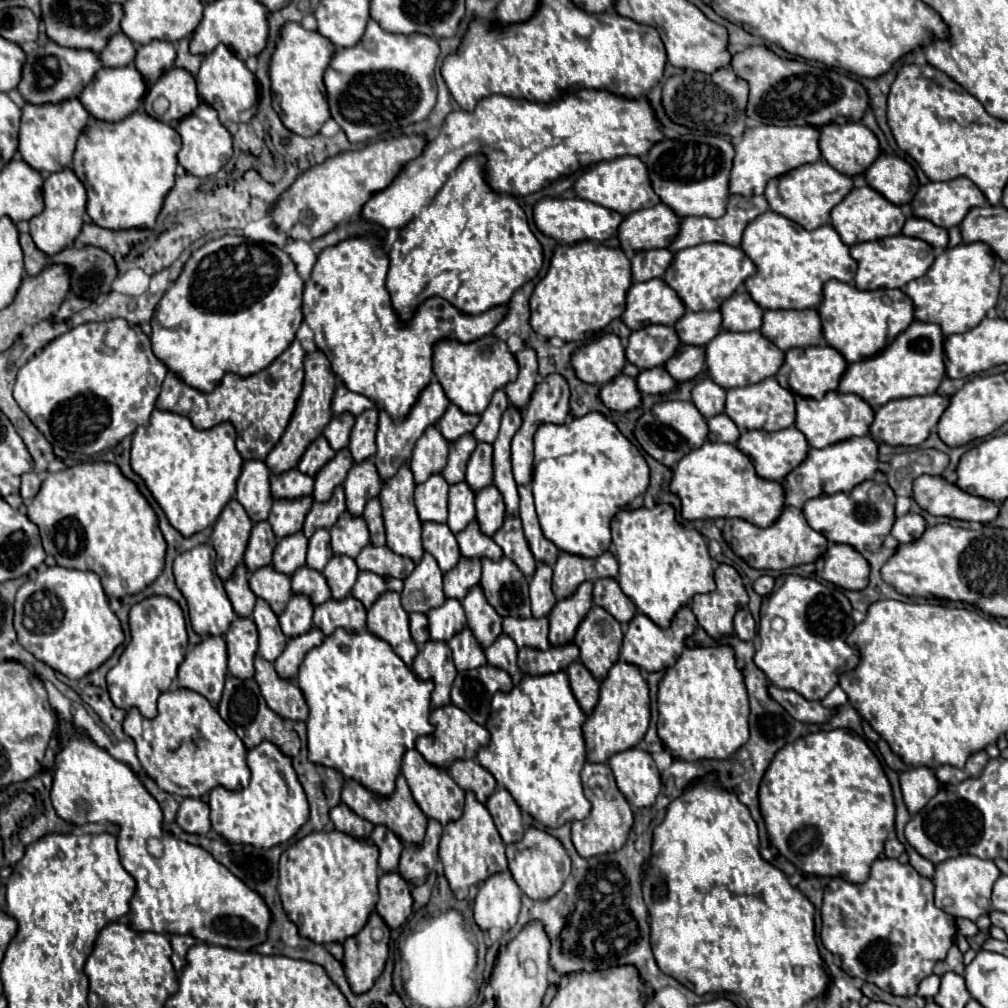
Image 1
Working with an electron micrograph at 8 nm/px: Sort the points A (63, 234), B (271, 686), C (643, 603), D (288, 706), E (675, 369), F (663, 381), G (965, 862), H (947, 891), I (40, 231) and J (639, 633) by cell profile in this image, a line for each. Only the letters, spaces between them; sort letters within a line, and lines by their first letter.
A I
B D
C
E
F
G H
J

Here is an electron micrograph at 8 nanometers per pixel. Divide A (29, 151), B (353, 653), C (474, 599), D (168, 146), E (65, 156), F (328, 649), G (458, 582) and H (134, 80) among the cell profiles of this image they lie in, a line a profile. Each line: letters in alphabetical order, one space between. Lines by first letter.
A E
B F
C
D
G
H

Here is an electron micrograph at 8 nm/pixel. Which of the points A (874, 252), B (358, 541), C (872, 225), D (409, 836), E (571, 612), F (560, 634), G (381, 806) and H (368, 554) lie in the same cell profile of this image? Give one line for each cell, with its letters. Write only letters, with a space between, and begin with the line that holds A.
A
B
C
D G
E F
H

